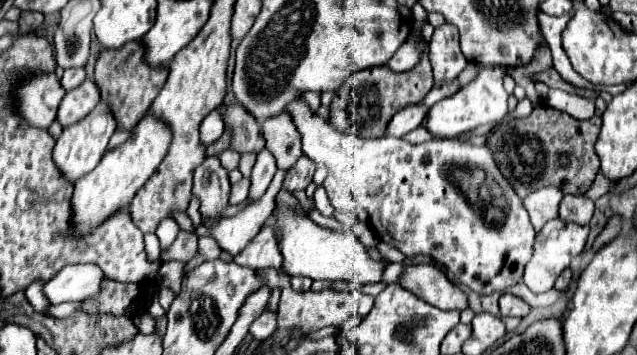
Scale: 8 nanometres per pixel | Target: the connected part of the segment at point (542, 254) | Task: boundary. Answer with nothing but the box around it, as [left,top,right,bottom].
[524,219,588,293]

